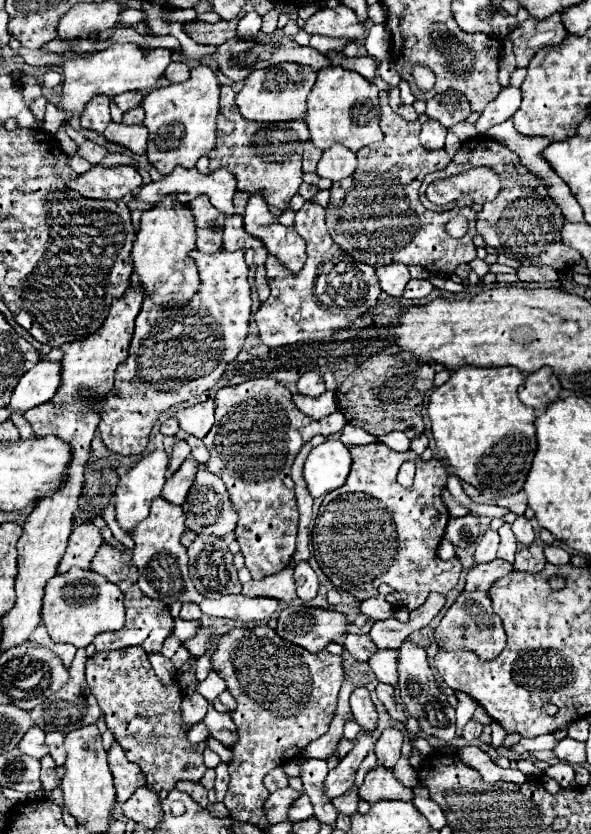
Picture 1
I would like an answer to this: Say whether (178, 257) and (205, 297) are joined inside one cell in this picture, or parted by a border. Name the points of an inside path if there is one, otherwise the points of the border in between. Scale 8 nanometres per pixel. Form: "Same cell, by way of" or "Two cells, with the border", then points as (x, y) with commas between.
Two cells, with the border (177, 305), (191, 300), (192, 296), (200, 289), (201, 282), (198, 269), (194, 259), (190, 258), (189, 255), (192, 250), (197, 249)

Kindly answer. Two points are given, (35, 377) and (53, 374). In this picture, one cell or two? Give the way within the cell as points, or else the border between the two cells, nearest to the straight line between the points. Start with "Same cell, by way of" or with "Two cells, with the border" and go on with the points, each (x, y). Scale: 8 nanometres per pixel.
Same cell, by way of (46, 382)

